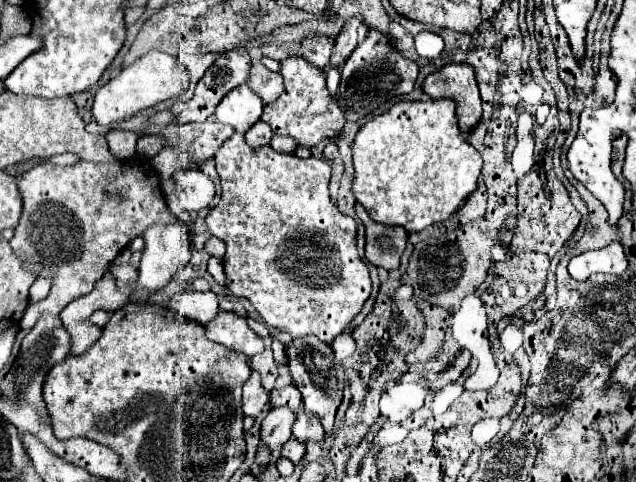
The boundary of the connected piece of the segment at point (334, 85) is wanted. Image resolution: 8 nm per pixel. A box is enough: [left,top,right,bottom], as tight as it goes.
[327,68,341,94]

